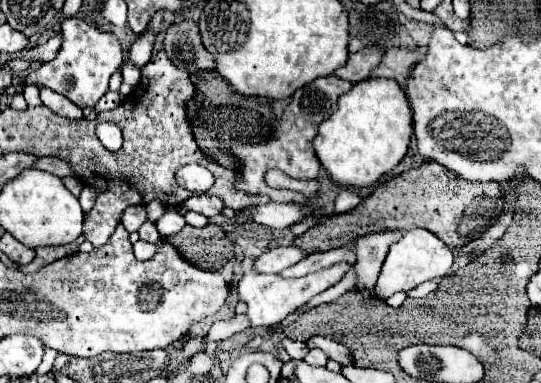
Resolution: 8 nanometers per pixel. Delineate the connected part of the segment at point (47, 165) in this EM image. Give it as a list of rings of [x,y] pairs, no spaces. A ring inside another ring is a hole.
[[[40,158],[32,168],[38,168],[38,170],[44,170],[44,172],[50,172],[54,176],[74,176],[74,170],[70,170],[70,166],[66,166],[66,162],[62,162],[60,158]]]

